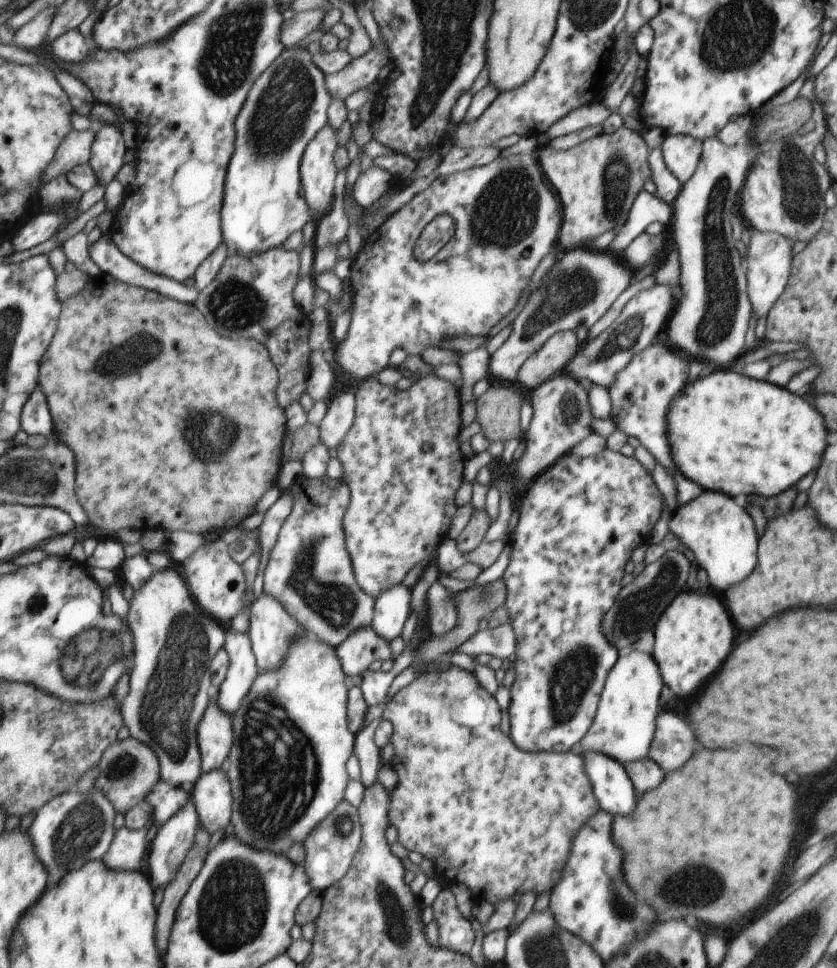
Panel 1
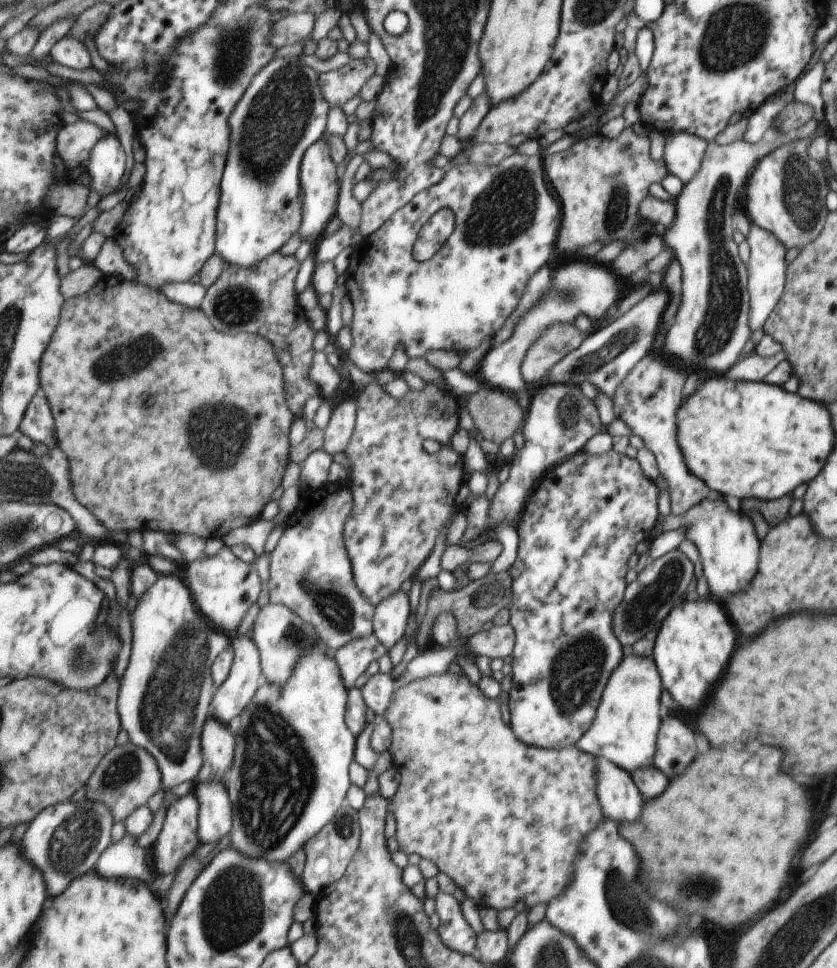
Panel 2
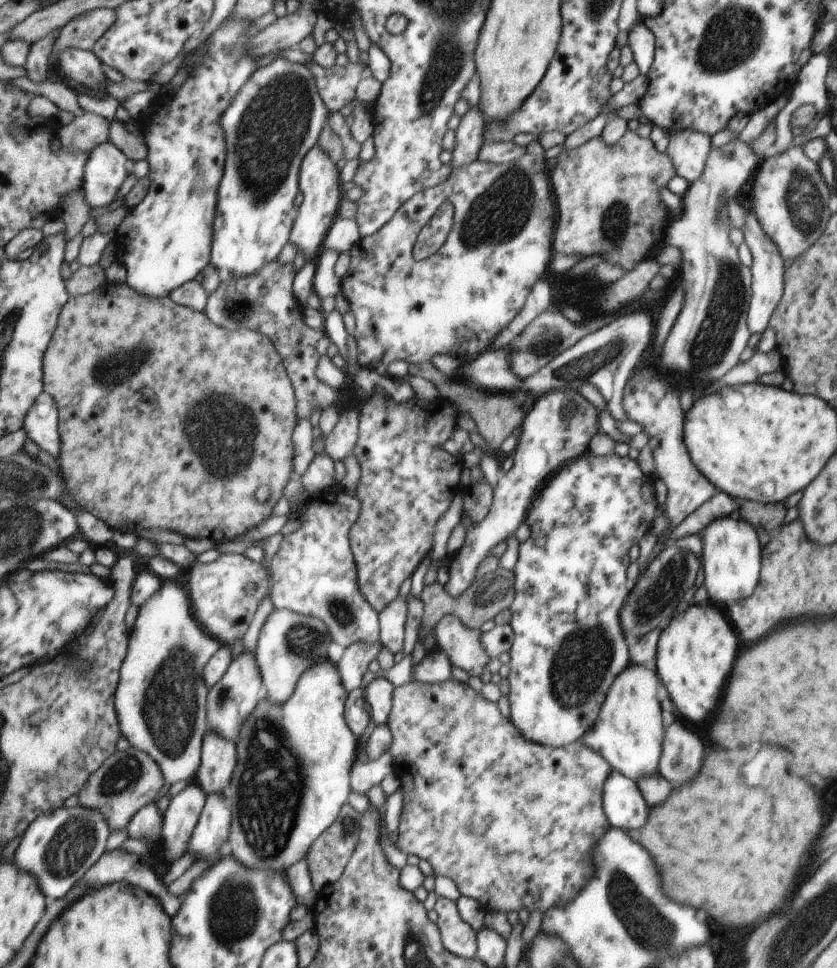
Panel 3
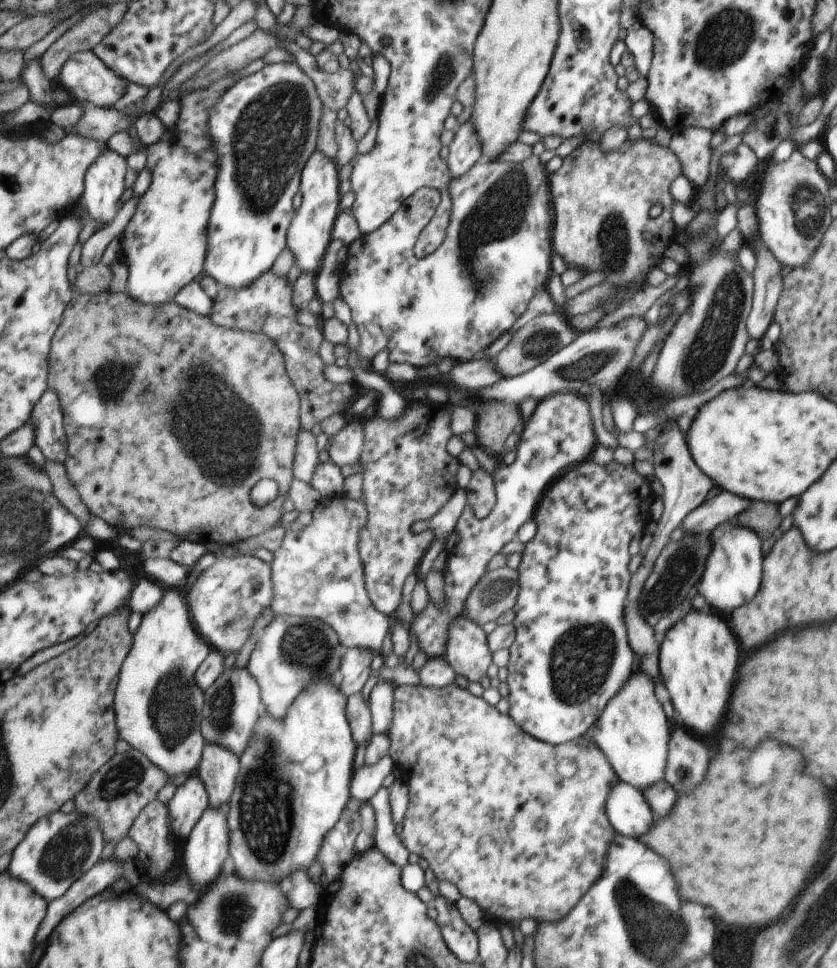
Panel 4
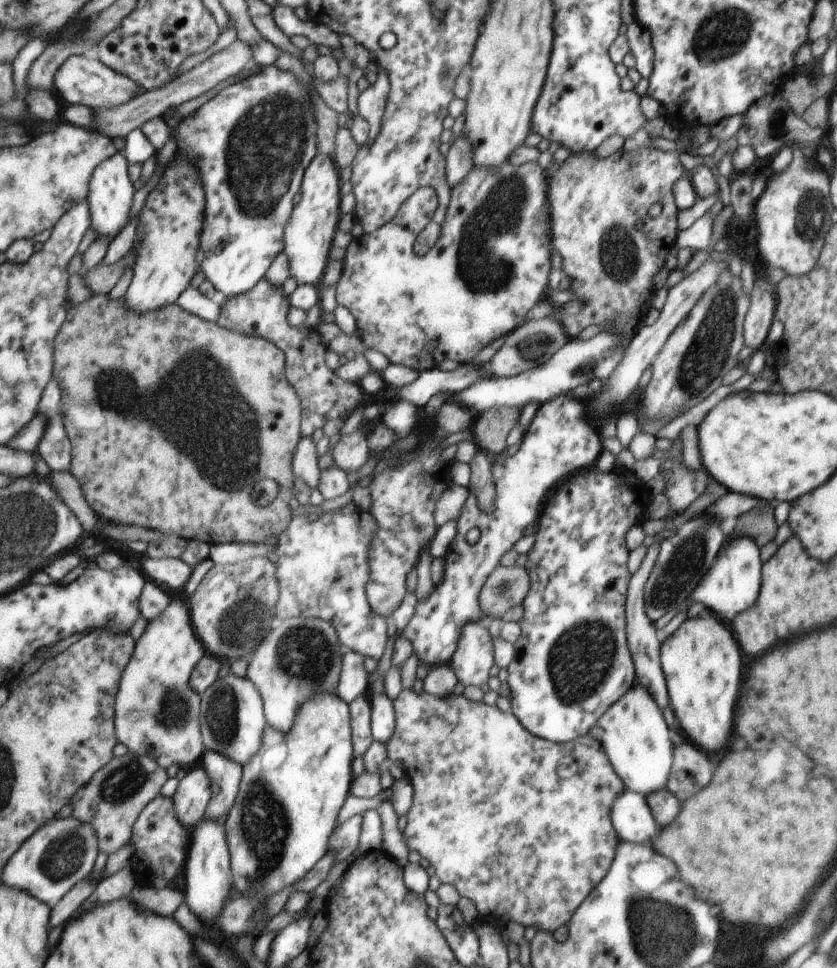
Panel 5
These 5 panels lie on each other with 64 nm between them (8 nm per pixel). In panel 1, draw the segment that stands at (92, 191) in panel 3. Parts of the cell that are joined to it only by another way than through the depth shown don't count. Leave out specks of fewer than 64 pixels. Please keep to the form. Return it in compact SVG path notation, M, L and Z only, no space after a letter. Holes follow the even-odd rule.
M114 123L98 127L93 149L91 164L100 176L100 184L108 188L124 168L129 150L122 128Z

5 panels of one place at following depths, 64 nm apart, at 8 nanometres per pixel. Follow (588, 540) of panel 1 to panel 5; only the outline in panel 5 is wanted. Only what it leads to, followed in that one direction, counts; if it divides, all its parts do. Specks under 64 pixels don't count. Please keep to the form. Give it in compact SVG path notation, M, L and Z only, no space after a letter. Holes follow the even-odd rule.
M594 465L588 468L590 470L580 472L580 476L576 476L576 480L568 480L568 488L564 488L558 496L560 500L551 500L550 503L547 503L545 512L541 515L540 528L535 532L536 544L528 552L528 562L525 565L531 575L531 588L522 602L525 608L524 616L518 621L522 635L514 644L516 655L507 668L510 673L508 685L512 691L512 713L519 718L524 728L528 731L532 730L532 734L536 737L542 737L554 743L566 743L589 734L618 700L622 699L632 688L640 685L639 677L636 676L635 660L628 645L627 634L628 592L633 578L628 570L628 560L630 560L630 552L632 552L632 544L628 544L628 532L632 532L632 528L636 528L636 525L643 526L650 519L649 504L653 497L644 480L638 480L630 472L624 474L624 472L613 472L612 470L603 474Z

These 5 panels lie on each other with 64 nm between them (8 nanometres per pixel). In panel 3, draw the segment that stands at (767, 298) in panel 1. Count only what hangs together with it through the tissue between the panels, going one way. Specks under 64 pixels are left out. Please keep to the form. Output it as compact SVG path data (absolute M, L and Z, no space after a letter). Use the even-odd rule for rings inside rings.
M748 207L746 209L746 222L741 230L753 258L750 267L752 295L750 310L747 314L747 325L752 330L752 334L762 334L768 327L772 313L782 298L785 286L784 260L778 252L778 246L766 236L766 232Z

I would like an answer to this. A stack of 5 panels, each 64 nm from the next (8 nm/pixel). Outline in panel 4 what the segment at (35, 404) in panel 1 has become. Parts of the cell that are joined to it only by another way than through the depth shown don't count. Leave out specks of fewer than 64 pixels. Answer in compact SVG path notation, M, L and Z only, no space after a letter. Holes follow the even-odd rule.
M48 389L32 414L32 424L36 426L37 444L50 460L65 464L68 460L70 438L66 432L66 421L62 400L56 390Z

